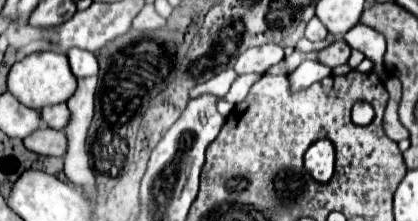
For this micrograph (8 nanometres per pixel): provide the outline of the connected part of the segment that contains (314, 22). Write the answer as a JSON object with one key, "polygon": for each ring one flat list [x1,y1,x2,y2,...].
{"polygon":[[314,16,314,18,306,24,306,32,304,32,304,36,306,36,308,40,312,40,312,42,318,42,318,40,324,40,324,38,328,36,328,30,326,30,324,24]]}

